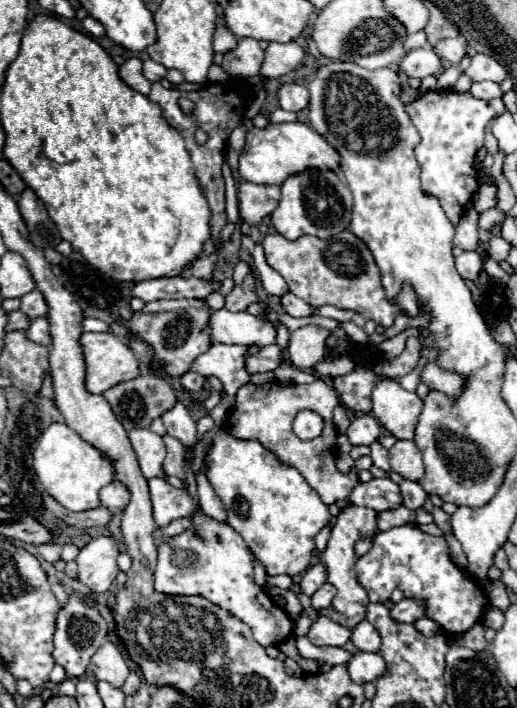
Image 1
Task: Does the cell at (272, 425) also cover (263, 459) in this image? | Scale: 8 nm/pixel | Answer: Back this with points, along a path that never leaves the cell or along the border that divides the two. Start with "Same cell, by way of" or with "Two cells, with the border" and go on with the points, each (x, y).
Two cells, with the border (224, 427), (228, 428), (228, 431), (238, 439), (257, 439), (260, 441), (282, 463), (295, 467), (311, 487)

